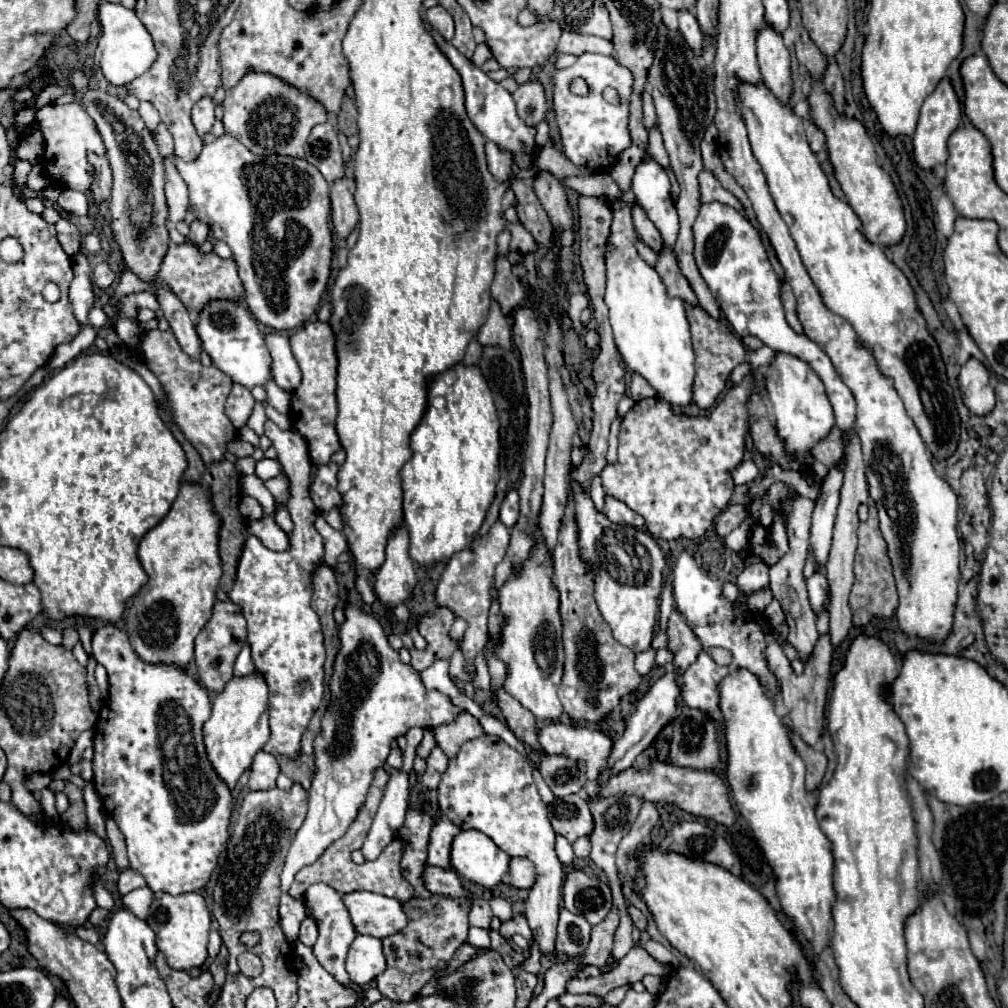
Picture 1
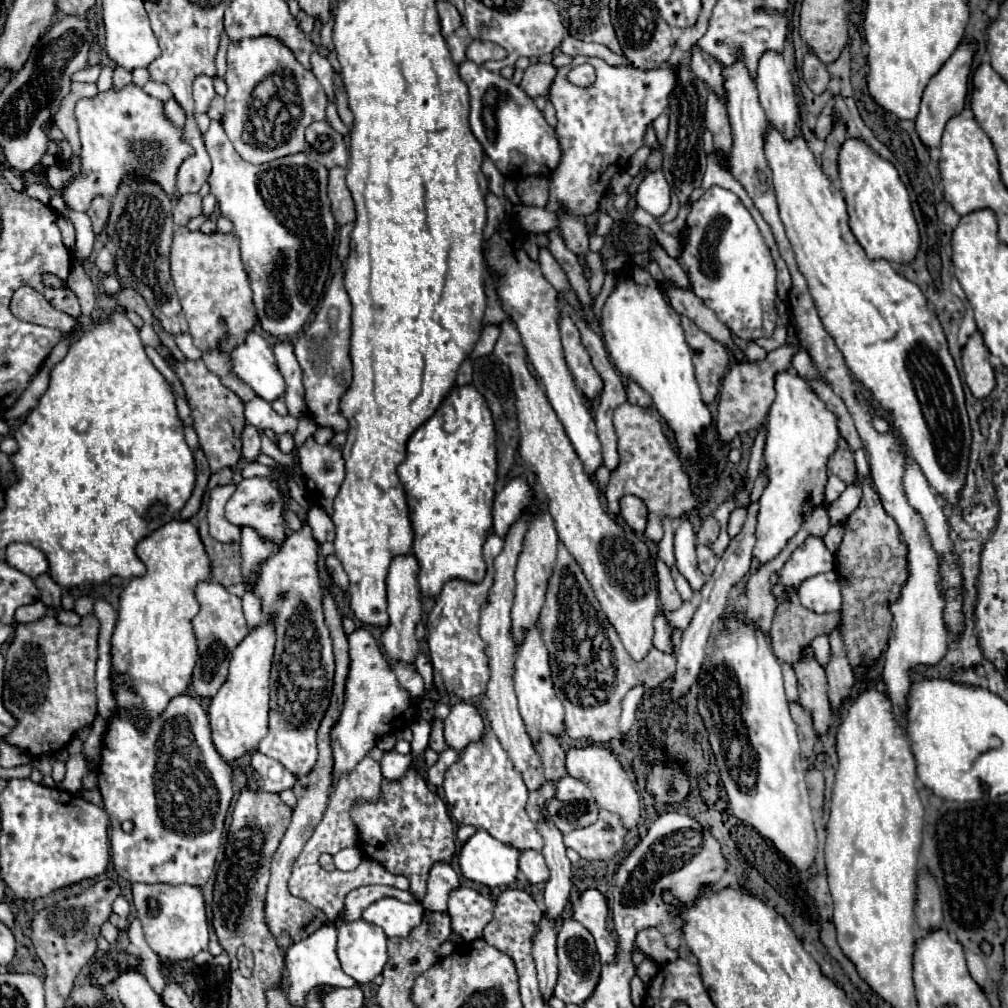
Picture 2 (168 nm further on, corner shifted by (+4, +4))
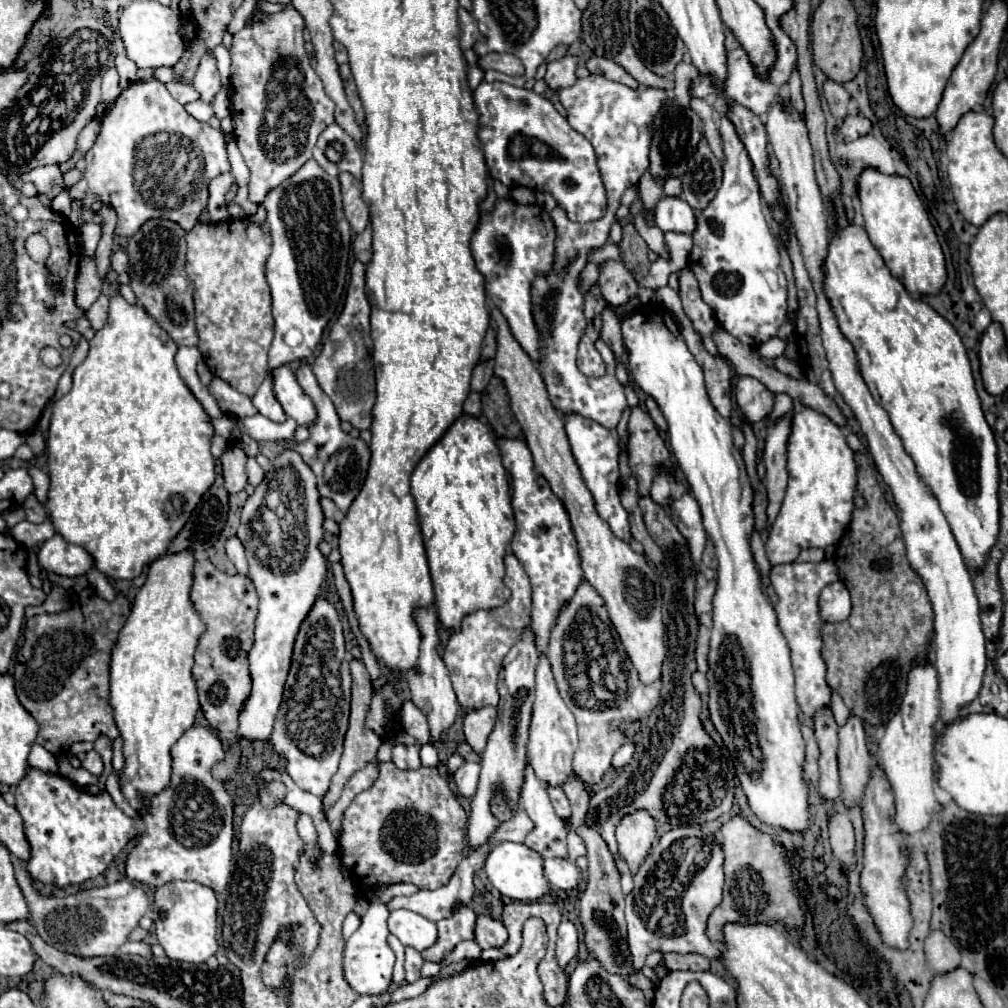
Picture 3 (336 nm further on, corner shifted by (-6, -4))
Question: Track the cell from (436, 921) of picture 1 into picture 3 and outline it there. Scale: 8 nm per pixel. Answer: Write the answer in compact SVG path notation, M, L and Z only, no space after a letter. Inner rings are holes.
M406 948L406 982L416 982L420 978L420 968L424 958L414 948Z

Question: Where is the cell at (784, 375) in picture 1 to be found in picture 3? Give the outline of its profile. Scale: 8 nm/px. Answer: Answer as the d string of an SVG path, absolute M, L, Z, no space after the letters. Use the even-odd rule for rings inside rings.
M796 404L788 440L788 488L770 528L766 554L772 566L794 562L804 548L828 548L842 538L854 510L856 462L840 428L824 414Z

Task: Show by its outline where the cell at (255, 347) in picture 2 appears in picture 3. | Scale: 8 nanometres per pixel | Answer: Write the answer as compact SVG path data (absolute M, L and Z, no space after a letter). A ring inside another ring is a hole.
M282 366L272 372L272 378L274 378L276 398L282 404L284 412L290 418L294 418L300 426L312 424L316 420L316 408L300 388L294 372L288 366Z

